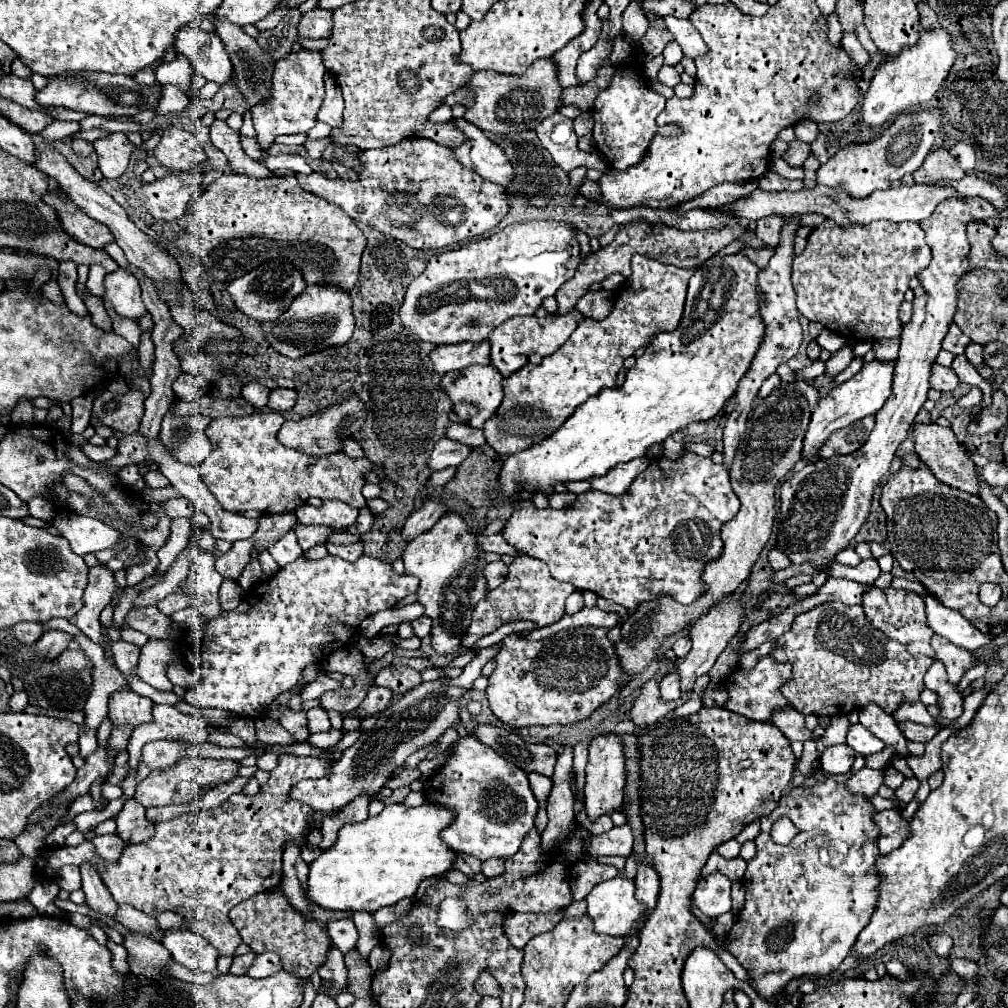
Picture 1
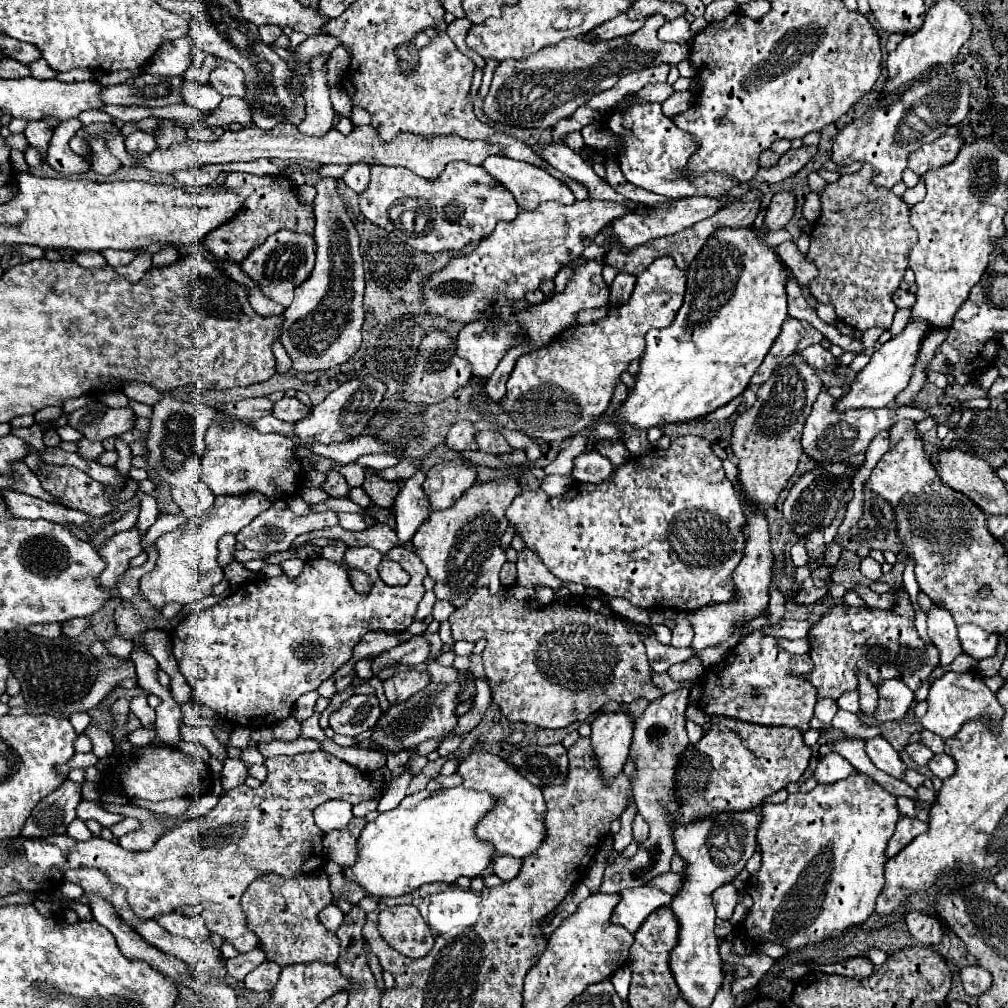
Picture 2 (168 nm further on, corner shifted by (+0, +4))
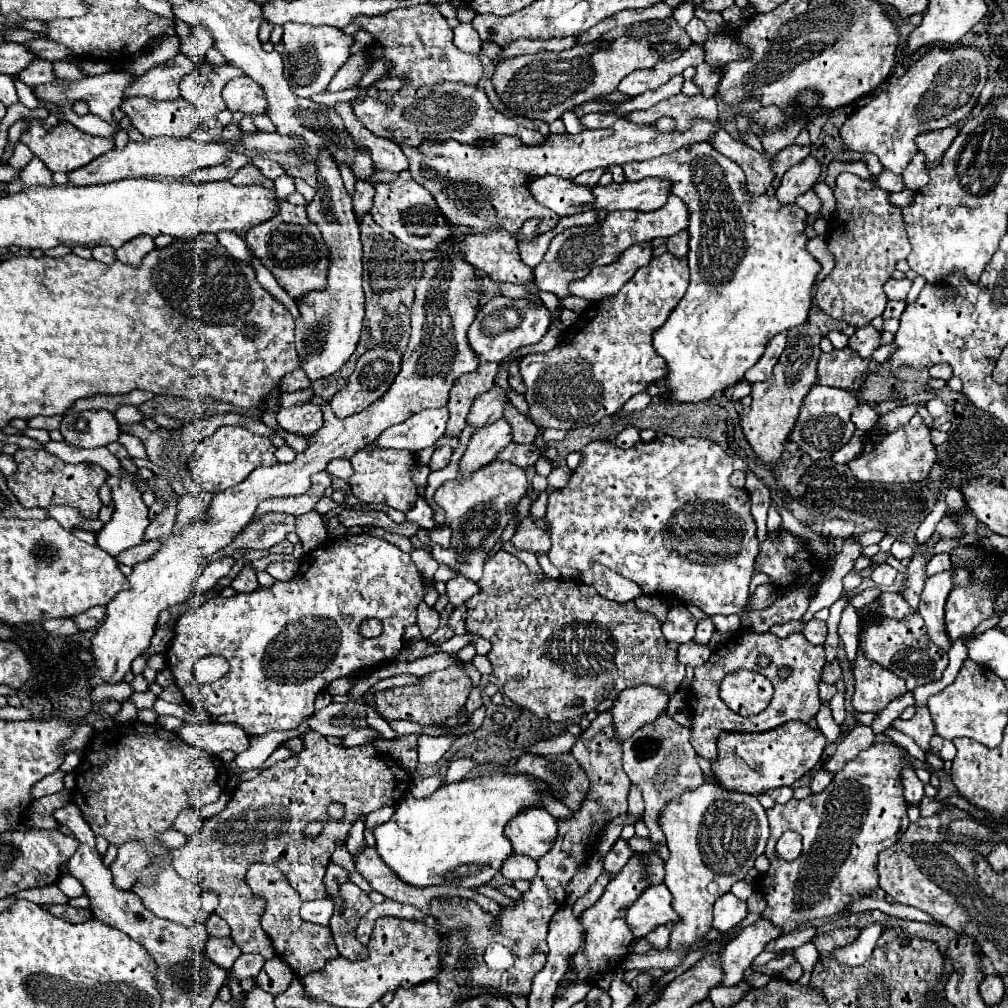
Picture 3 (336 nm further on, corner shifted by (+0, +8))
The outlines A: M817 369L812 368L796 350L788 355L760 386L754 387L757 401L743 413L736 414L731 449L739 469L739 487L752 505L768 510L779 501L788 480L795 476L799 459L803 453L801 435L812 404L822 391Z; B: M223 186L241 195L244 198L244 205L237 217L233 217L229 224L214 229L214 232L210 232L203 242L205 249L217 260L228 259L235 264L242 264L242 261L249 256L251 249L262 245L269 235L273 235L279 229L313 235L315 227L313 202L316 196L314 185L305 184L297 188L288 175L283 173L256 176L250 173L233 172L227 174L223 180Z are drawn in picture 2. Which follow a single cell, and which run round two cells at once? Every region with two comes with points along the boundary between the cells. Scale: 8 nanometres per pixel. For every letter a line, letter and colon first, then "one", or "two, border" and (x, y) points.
A: one
B: two, border (297, 188), (297, 198), (303, 203), (312, 204)

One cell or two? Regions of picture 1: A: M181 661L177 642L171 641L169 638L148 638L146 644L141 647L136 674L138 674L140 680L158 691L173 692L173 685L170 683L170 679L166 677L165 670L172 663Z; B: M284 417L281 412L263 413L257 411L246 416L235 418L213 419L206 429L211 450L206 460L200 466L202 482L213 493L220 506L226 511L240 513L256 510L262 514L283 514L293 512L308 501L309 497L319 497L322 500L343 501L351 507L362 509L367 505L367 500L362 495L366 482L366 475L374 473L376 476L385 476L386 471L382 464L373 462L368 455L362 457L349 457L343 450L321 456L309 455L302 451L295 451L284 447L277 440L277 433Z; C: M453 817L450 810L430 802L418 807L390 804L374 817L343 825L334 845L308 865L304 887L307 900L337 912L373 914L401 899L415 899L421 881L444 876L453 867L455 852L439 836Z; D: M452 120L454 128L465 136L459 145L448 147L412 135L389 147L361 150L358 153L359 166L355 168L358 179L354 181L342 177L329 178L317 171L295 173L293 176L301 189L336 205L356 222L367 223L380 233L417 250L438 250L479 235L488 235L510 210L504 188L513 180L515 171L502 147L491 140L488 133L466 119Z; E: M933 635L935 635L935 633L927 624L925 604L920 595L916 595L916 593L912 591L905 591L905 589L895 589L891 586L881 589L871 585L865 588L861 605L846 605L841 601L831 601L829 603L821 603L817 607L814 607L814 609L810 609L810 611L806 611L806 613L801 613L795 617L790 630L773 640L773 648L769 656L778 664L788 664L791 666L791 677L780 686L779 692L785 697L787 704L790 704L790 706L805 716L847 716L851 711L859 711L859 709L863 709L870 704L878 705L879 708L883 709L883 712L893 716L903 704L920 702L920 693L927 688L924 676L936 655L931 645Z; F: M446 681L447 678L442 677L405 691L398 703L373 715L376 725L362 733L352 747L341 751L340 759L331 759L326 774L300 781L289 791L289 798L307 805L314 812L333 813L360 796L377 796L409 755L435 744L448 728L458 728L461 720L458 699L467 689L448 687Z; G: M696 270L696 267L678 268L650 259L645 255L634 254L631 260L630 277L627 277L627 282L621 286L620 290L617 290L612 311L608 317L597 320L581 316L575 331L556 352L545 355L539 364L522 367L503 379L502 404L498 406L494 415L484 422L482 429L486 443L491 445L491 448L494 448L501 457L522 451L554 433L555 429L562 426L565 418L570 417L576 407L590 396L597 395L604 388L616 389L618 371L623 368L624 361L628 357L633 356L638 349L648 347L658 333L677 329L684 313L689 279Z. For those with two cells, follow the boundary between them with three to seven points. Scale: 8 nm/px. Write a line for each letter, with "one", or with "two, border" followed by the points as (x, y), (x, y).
A: one
B: one
C: one
D: two, border (449, 147), (453, 157), (464, 168), (473, 170), (479, 176), (501, 184), (504, 187)
E: two, border (861, 605), (865, 618), (880, 631), (897, 640), (912, 654), (932, 658)
F: one
G: one

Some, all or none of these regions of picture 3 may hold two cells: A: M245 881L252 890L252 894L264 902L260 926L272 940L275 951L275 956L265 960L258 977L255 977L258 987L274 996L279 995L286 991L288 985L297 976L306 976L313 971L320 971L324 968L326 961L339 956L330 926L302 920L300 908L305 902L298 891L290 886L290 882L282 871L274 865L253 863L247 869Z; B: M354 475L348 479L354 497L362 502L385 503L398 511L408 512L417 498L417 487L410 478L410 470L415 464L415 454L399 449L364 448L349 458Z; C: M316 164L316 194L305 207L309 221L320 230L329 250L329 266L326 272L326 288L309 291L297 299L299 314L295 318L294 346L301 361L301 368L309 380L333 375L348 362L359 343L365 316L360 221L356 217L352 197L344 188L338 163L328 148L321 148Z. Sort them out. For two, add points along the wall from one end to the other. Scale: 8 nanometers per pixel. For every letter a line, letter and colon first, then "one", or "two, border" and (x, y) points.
A: two, border (275, 956), (279, 956), (296, 976)
B: one
C: one

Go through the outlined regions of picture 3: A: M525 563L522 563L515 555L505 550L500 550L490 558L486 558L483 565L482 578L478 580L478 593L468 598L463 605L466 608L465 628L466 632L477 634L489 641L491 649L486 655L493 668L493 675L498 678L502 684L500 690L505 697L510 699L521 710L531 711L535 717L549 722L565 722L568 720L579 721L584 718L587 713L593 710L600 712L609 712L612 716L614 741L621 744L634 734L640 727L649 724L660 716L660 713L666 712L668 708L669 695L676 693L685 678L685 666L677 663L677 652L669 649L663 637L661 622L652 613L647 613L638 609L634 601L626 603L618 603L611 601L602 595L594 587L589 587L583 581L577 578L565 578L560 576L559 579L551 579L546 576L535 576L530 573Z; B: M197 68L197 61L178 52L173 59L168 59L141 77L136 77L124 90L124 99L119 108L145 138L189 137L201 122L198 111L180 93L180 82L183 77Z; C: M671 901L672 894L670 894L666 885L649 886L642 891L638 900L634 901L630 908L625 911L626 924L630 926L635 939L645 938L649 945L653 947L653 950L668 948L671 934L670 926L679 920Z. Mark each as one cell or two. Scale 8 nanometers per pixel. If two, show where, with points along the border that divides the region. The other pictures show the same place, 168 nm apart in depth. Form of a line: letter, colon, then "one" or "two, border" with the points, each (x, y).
A: two, border (669, 694), (650, 684), (629, 686), (613, 700), (609, 711)
B: two, border (180, 96), (174, 100), (155, 100), (145, 96), (124, 98)
C: two, border (669, 927), (665, 924), (659, 924), (645, 937)

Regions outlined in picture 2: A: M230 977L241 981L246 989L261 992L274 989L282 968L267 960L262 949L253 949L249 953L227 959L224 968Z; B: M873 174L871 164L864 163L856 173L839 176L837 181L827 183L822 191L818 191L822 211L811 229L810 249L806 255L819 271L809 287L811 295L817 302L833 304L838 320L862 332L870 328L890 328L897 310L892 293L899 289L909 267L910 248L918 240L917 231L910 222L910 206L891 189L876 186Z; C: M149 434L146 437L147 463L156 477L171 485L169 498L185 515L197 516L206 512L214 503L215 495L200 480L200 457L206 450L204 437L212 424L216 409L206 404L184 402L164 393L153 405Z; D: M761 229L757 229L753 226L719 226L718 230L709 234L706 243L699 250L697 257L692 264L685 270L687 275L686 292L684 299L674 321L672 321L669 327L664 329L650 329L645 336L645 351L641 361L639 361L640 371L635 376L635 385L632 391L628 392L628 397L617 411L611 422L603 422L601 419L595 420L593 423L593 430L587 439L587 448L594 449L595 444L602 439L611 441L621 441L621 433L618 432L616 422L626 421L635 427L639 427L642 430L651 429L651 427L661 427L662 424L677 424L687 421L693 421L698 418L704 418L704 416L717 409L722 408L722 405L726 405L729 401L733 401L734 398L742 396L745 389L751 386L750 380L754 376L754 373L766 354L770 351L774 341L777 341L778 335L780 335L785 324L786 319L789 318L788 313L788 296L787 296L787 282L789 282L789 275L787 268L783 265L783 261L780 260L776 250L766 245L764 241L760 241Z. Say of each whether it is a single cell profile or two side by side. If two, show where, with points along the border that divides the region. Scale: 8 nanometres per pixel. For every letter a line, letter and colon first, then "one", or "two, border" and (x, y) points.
A: two, border (266, 960), (254, 968), (243, 979), (243, 982)
B: one
C: one
D: one

